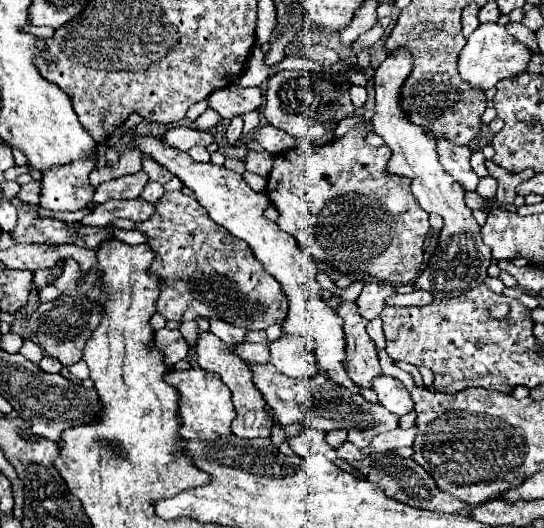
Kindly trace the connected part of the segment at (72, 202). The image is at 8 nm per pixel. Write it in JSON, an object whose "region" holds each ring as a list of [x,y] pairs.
{"region":[[[84,158],[66,166],[52,166],[42,172],[40,206],[48,210],[78,210],[90,204],[94,188],[88,184],[88,174],[96,168],[98,158]]]}

